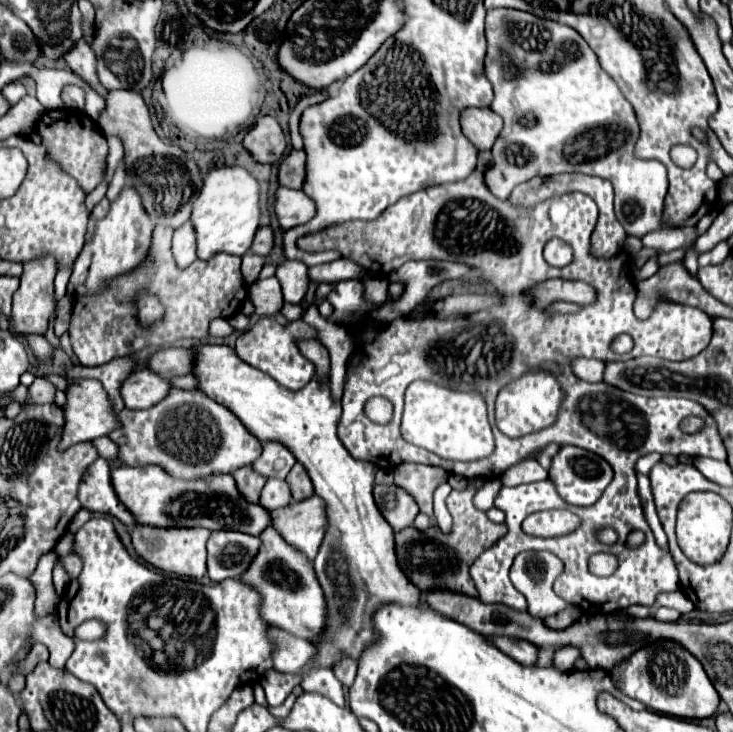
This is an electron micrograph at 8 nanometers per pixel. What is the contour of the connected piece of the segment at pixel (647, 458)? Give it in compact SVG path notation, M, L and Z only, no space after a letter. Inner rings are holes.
M657 452L647 454L637 461L635 469L639 473L649 474L649 470L653 468L653 464L657 464L659 460L661 460L661 456Z

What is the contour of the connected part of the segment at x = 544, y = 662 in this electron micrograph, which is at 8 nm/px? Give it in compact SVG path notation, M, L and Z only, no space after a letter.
M537 646L537 650L539 650L539 656L537 656L537 664L535 666L539 666L539 668L555 668L555 664L553 664L553 656L555 656L555 650L549 650L549 648L541 648L541 646Z

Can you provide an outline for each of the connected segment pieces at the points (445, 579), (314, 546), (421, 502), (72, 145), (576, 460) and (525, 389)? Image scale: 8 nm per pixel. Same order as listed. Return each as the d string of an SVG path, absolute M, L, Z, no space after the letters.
M467 484L465 490L452 490L447 497L446 505L453 518L451 534L443 534L439 528L429 528L425 532L405 528L403 532L395 534L395 550L399 566L407 574L407 578L423 592L427 588L449 588L469 596L477 596L473 580L467 574L467 570L483 550L491 548L499 538L507 534L507 524L491 522L481 510L473 506L473 496L475 488Z
M319 496L287 504L271 512L271 526L287 544L313 560L325 534L325 508Z
M405 462L395 468L395 486L407 490L417 502L419 510L431 518L431 526L437 526L433 512L433 492L441 482L447 480L447 476L449 474L443 468Z
M61 108L61 110L47 110L35 124L37 134L41 136L41 144L47 148L47 156L61 166L77 184L83 188L85 194L93 192L95 186L103 180L103 170L107 162L107 140L101 134L95 120L91 120L81 110Z
M561 446L559 452L551 458L549 480L555 484L559 496L567 504L573 504L573 506L595 504L595 500L599 500L603 490L609 486L611 478L613 478L613 470L601 456L587 452L583 448L577 448L577 446Z
M543 370L527 372L525 376L507 384L499 392L495 402L495 424L509 438L521 438L525 434L539 432L541 428L547 428L555 422L561 400L563 400L561 386L549 372Z

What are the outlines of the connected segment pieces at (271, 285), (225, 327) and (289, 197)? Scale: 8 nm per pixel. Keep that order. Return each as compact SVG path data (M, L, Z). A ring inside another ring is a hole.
M271 276L271 278L255 282L249 288L249 298L255 304L255 314L259 314L259 316L277 314L283 306L283 294L281 294L279 280L275 276Z
M216 318L210 322L209 334L214 337L226 337L230 335L234 329L229 324L228 320Z
M277 188L275 192L275 216L283 230L295 224L305 224L315 214L313 200L303 190Z

